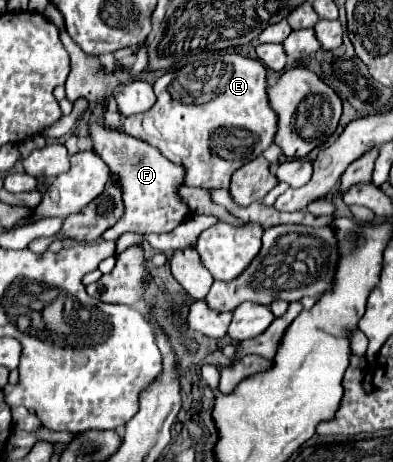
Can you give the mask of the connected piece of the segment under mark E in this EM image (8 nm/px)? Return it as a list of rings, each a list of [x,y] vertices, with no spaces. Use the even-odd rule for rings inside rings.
[[[214,55],[204,61],[190,63],[178,71],[162,75],[154,83],[158,101],[154,107],[140,115],[124,119],[126,135],[142,139],[156,147],[168,161],[184,167],[184,185],[188,187],[222,187],[228,189],[232,173],[248,161],[262,155],[270,143],[274,143],[278,131],[278,115],[270,107],[266,95],[266,67],[250,57],[242,55]]]

